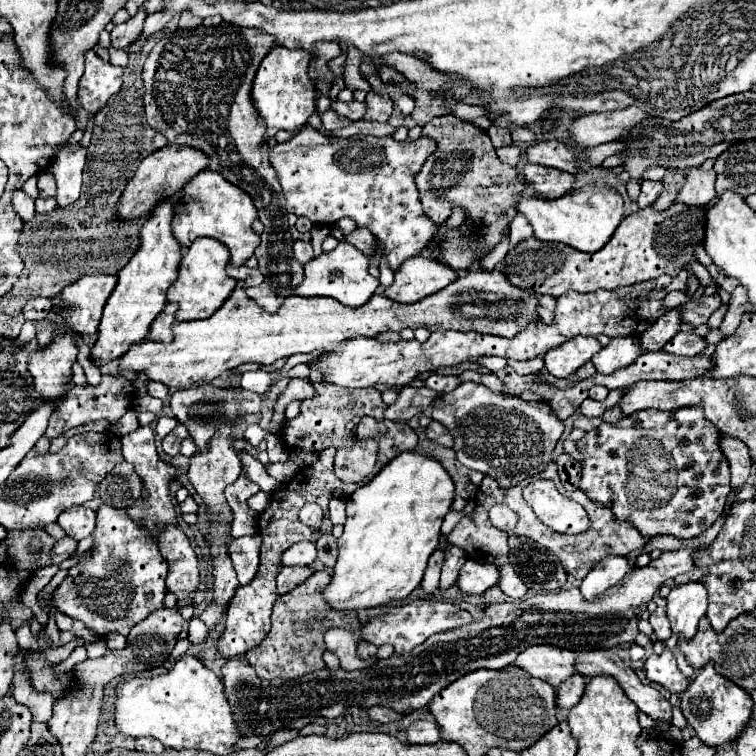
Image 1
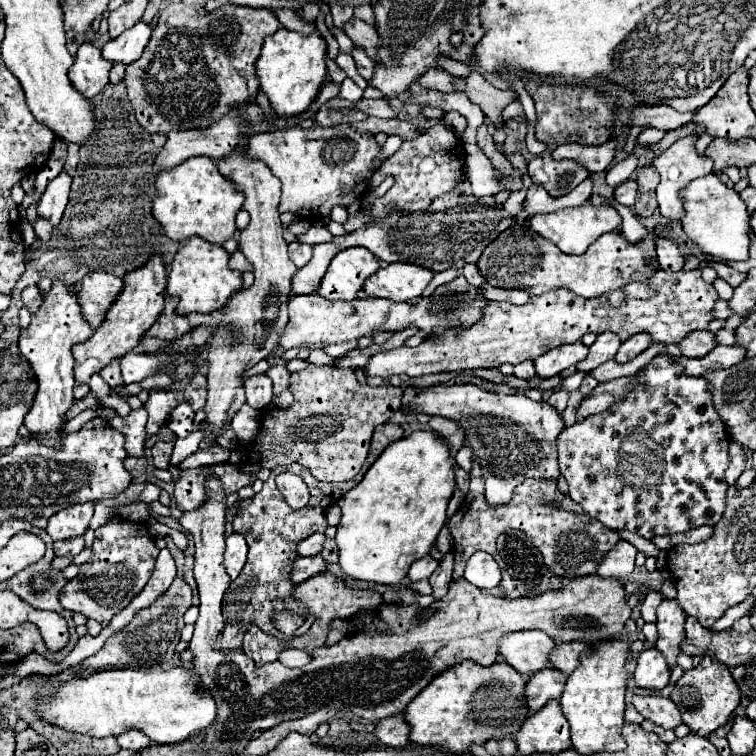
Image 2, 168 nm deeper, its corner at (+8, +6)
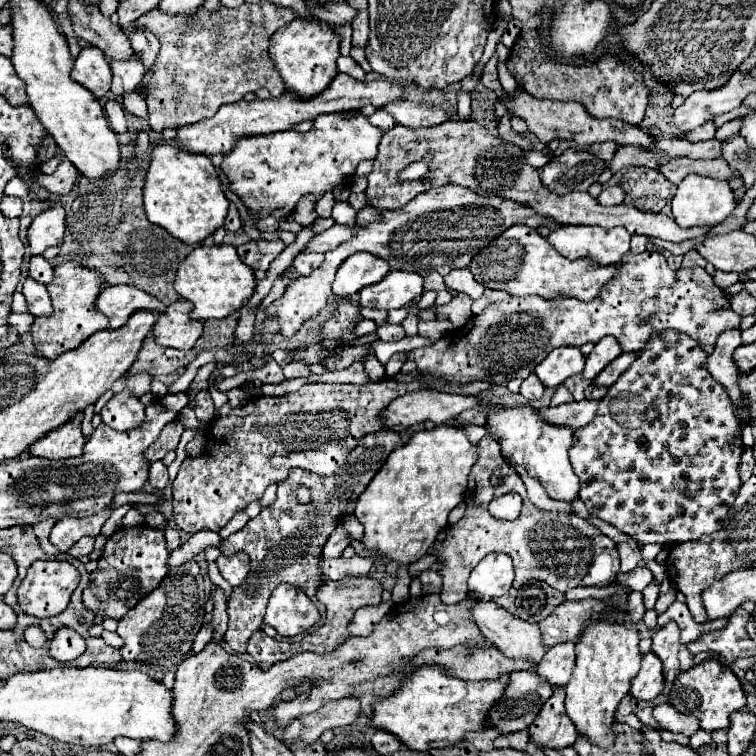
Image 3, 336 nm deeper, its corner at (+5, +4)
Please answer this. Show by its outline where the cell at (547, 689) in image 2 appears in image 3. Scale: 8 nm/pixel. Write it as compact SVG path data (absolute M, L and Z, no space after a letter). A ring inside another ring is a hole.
M533 670L531 672L513 672L513 674L509 674L509 682L507 682L503 696L489 708L485 724L489 724L489 728L495 728L499 734L511 734L511 732L525 730L535 720L541 706L547 702L547 698L551 694L553 694L553 688Z

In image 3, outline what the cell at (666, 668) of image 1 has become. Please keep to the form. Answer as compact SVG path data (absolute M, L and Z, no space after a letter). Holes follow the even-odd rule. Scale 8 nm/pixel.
M649 652L641 660L639 674L631 680L629 694L637 700L653 700L655 696L661 694L663 688L665 688L665 680L663 680L661 660L653 652Z

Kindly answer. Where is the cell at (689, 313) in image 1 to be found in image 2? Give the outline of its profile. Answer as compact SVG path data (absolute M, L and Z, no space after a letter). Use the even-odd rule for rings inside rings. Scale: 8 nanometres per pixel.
M658 270L648 282L626 284L614 292L606 292L596 298L582 298L570 290L556 288L542 296L534 296L524 306L510 302L492 302L484 308L484 318L472 328L446 330L440 336L428 336L422 344L410 348L400 346L394 350L378 352L370 356L364 366L366 376L380 376L388 380L394 374L422 376L434 372L494 368L510 362L520 364L524 360L536 360L544 352L580 340L586 332L616 332L622 340L636 332L650 332L654 342L676 344L678 338L694 330L706 330L712 320L712 308L718 294L712 284L702 282L700 270L692 272L664 272Z

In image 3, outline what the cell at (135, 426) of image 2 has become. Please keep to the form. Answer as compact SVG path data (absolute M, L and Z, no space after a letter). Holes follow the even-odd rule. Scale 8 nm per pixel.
M125 388L107 402L101 410L101 418L115 430L131 430L145 420L145 406L129 388Z

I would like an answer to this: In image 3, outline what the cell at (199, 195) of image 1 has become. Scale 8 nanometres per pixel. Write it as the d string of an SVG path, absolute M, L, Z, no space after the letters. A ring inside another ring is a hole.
M159 144L151 152L151 164L143 186L147 220L169 230L181 242L203 242L223 226L229 200L221 190L215 166L207 156L179 150L173 144Z

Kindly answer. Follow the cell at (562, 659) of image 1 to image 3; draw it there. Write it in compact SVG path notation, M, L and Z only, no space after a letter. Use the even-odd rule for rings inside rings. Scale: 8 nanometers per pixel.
M477 600L477 604L471 608L471 616L481 634L491 640L505 656L533 658L535 662L543 658L545 648L541 646L541 632L537 624L515 618L493 600Z

